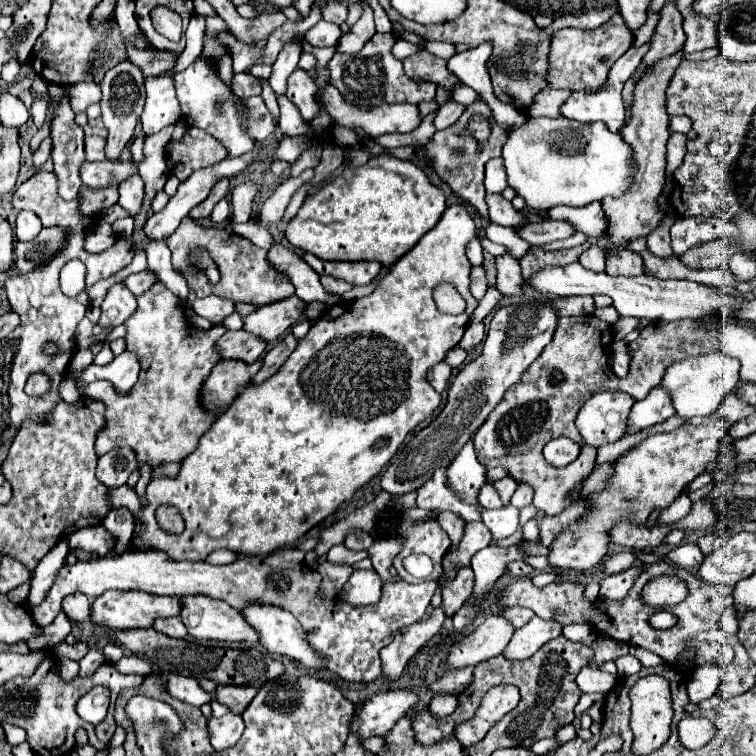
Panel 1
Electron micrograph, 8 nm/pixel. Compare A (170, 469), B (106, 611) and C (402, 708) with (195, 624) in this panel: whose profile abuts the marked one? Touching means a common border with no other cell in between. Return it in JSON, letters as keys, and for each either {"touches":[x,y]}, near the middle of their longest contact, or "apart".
{"A":"apart","B":{"touches":[181,606]},"C":"apart"}

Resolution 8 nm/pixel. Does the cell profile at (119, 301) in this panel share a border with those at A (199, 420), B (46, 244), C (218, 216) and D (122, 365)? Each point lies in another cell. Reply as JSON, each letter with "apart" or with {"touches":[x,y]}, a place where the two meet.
{"A":{"touches":[133,311]},"B":"apart","C":"apart","D":"apart"}

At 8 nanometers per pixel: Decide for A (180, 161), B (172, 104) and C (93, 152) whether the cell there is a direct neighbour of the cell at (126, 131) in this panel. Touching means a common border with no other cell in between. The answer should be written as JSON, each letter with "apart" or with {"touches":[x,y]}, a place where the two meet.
{"A":"apart","B":{"touches":[144,99]},"C":{"touches":[105,147]}}

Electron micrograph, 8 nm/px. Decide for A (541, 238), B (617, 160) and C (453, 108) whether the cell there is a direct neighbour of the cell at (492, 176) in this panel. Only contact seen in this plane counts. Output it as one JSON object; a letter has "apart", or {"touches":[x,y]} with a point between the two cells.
{"A":"apart","B":{"touches":[504,169]},"C":"apart"}

